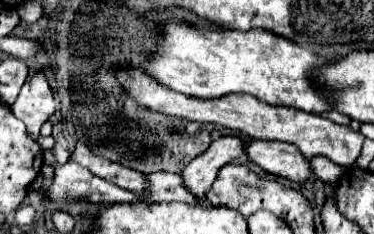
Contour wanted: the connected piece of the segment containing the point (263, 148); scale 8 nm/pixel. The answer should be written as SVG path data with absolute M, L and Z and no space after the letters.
M245 141L245 155L263 171L301 183L311 177L307 159L289 143L281 141Z

